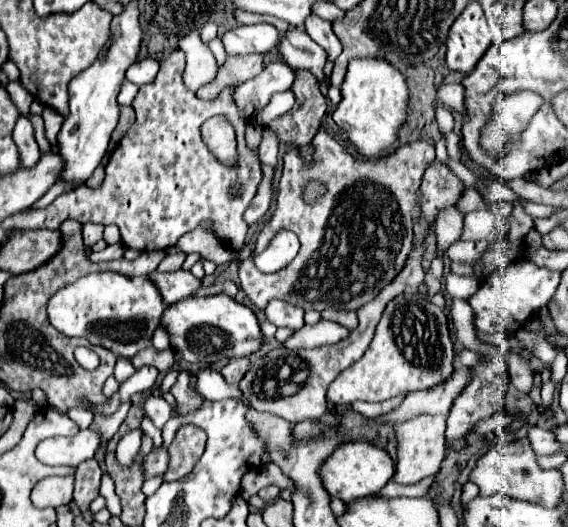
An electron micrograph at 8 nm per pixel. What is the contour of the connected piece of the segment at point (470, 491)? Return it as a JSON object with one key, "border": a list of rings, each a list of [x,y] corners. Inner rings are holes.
{"border":[[[464,483],[464,487],[462,487],[462,497],[460,497],[460,503],[462,503],[462,511],[466,509],[468,501],[472,501],[476,495],[478,495],[478,487],[476,487],[474,483]]]}

